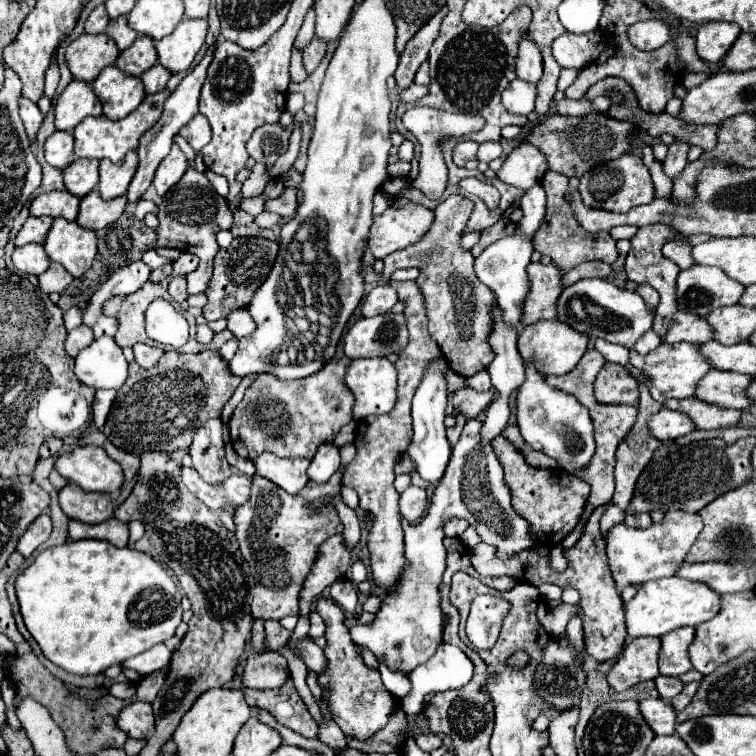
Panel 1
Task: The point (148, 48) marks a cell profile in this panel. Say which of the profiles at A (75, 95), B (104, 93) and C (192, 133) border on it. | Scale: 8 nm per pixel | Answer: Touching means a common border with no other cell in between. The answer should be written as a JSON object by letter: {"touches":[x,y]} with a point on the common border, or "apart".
{"A":"apart","B":{"touches":[125,71]},"C":"apart"}

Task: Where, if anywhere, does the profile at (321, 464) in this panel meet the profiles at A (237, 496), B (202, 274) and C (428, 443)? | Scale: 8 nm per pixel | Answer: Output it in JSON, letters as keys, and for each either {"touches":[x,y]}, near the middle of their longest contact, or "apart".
{"A":"apart","B":"apart","C":"apart"}

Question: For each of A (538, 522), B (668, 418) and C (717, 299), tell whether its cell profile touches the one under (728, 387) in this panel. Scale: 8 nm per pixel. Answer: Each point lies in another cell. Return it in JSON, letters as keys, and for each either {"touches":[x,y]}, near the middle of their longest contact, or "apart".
{"A":"apart","B":"apart","C":"apart"}

